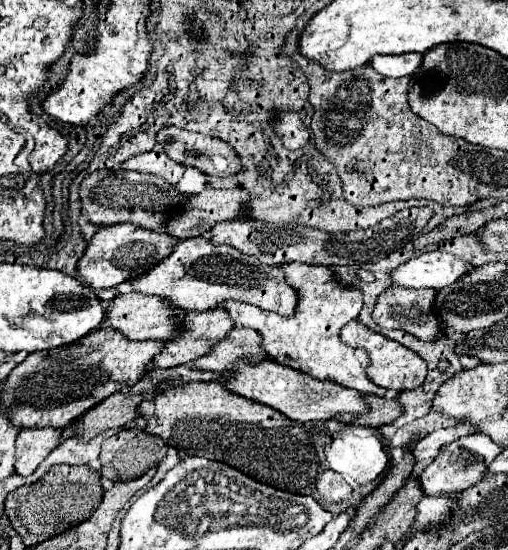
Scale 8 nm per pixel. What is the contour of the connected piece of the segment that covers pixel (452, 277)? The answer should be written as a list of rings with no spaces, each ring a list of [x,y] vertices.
[[[428,251],[400,265],[392,273],[392,281],[394,287],[406,289],[444,289],[456,283],[456,279],[462,279],[462,275],[466,275],[470,269],[472,267],[464,259],[452,253]]]

